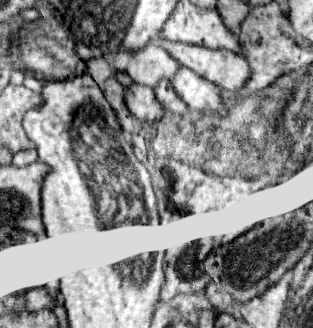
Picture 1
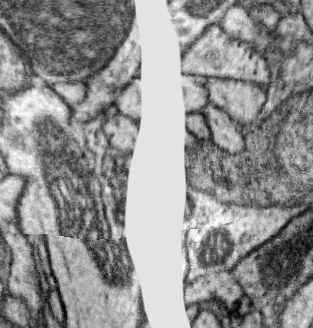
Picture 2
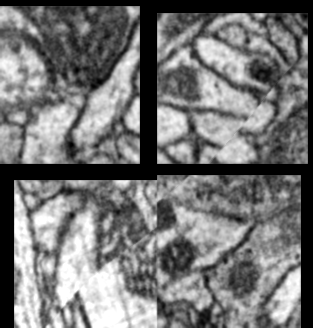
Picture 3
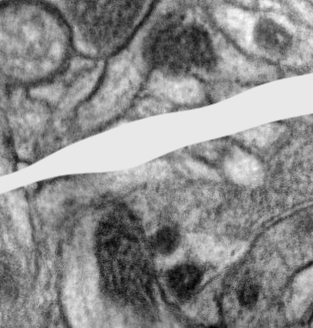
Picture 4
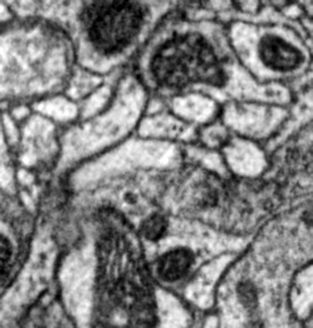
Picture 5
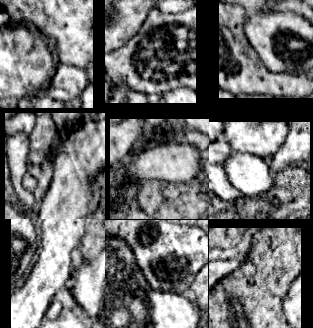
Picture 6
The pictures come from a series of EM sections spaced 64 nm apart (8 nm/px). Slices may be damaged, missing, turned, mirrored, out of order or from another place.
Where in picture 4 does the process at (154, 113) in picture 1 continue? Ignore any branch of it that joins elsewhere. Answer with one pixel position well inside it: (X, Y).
(190, 167)

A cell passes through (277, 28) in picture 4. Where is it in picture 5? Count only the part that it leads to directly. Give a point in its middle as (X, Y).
(272, 53)

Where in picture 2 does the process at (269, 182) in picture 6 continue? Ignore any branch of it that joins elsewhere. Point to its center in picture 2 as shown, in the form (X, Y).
(225, 135)

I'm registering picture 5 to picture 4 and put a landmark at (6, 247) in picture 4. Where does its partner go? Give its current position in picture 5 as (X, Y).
(1, 231)

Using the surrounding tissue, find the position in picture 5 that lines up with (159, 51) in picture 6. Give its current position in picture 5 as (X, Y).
(172, 58)

